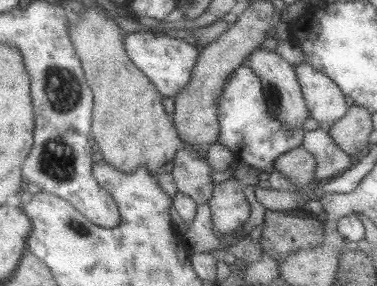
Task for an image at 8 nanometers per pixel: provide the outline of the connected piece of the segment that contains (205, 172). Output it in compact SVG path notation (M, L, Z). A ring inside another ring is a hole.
M178 150L172 160L172 174L180 192L194 198L197 204L206 204L216 184L212 180L212 166L204 158L195 157L189 150Z

